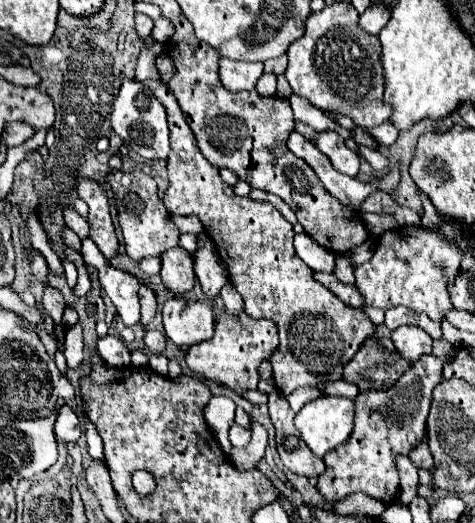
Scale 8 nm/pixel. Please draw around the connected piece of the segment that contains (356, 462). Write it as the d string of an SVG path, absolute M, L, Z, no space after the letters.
M424 356L418 362L414 362L402 376L400 380L388 388L388 390L368 390L368 392L360 392L356 396L356 418L354 418L354 430L350 434L350 438L340 444L338 448L334 448L332 452L328 452L324 456L326 462L326 472L318 478L318 492L326 502L340 502L350 494L356 492L364 492L366 496L380 500L382 504L394 504L398 494L400 494L400 474L396 468L394 458L396 456L408 456L410 450L414 450L424 438L426 438L426 418L428 418L428 410L430 410L430 402L432 402L432 390L434 386L440 382L442 378L442 366L444 360L448 360L448 356L444 358L434 358Z

